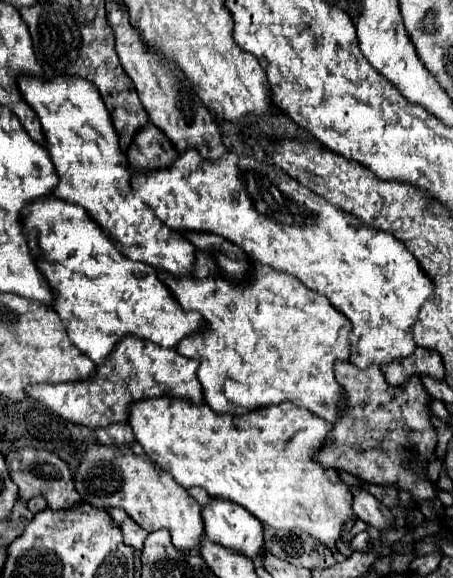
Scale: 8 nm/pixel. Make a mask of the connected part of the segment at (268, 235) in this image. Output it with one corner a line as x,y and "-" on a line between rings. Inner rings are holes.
186,150
184,154
178,154
176,162
172,162
168,170
158,170
156,174
132,174
132,190
170,230
218,234
228,242
238,244
250,258
284,270
296,276
310,290
326,296
328,302
352,322
352,336
348,338
350,362
360,370
370,364
390,364
416,350
412,324
420,306
426,302
426,296
432,294
434,284
424,270
420,270
404,242
396,240
388,232
364,226
356,216
332,206
306,186
300,186
274,164
238,156
236,152
224,154
220,162
208,162
206,158
200,158
196,150

